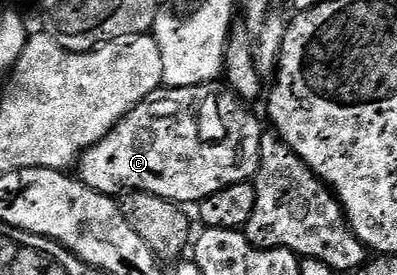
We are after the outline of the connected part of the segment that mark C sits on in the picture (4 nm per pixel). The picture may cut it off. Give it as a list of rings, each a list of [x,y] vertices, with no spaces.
[[[224,82],[185,88],[161,86],[141,104],[131,108],[103,138],[81,154],[78,179],[90,186],[90,190],[98,190],[113,198],[131,190],[149,192],[181,206],[199,205],[200,201],[210,198],[210,194],[218,194],[218,190],[226,190],[226,186],[249,182],[255,177],[260,165],[262,127],[259,118],[248,108],[251,107]]]

